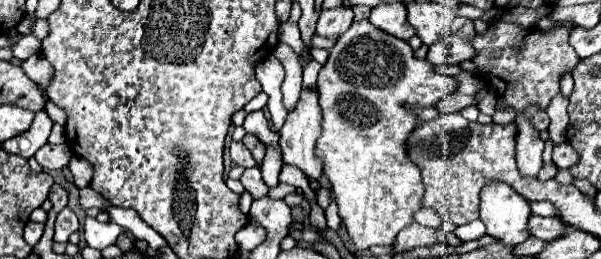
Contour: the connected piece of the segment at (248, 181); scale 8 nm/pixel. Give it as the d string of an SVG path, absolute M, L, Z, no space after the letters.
M258 168L244 170L244 174L240 176L240 182L246 188L246 192L252 194L252 198L262 198L262 196L268 194L268 188L266 188L266 184L262 184L262 178L260 178Z

